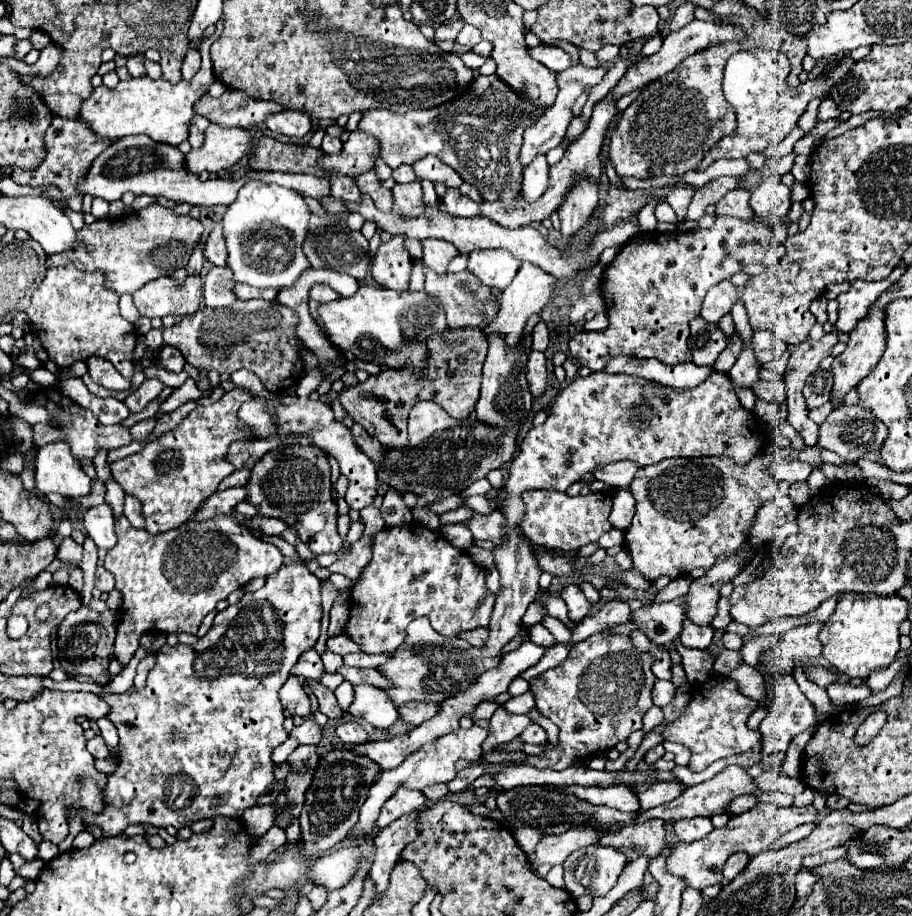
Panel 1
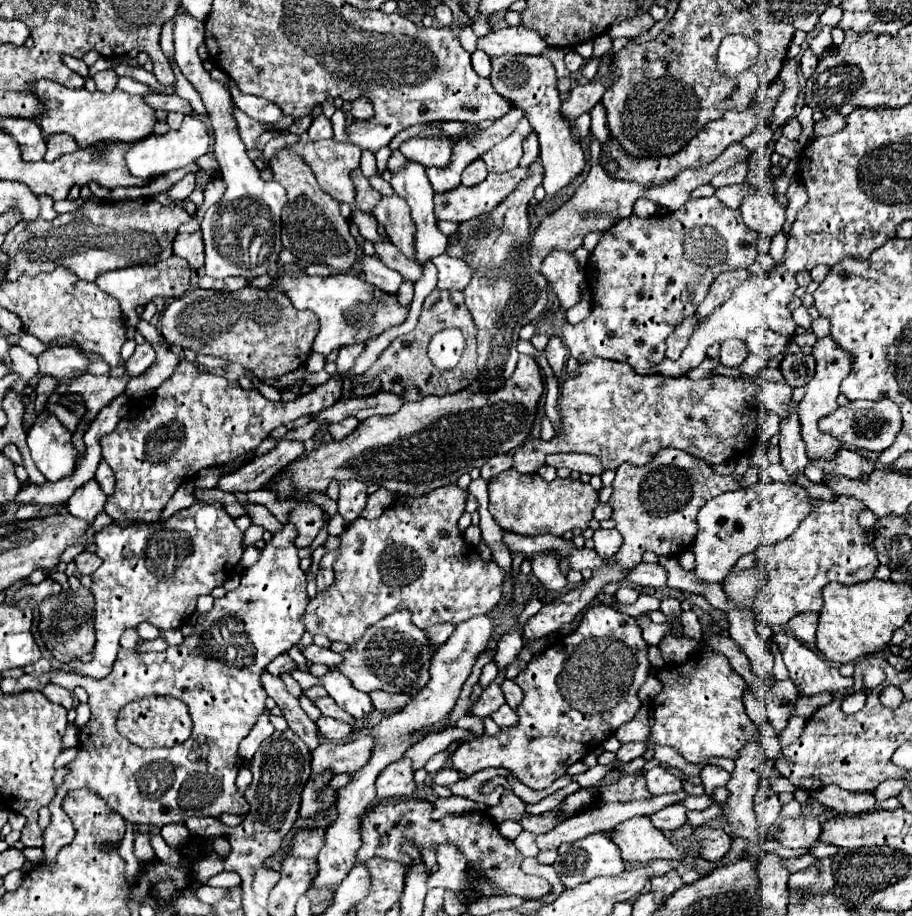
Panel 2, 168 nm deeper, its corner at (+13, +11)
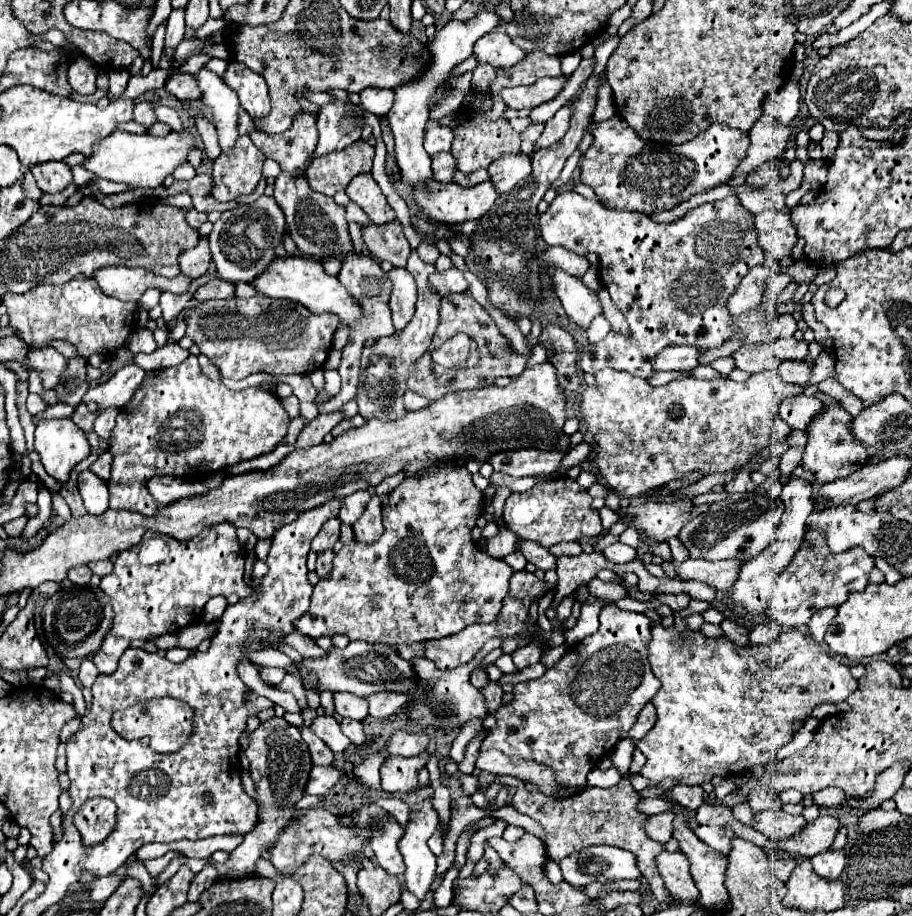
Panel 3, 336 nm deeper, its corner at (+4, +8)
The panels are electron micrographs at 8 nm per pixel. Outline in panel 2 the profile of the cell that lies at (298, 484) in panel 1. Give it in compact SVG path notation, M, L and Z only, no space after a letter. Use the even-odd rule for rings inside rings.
M306 503L306 505L298 505L292 515L290 521L296 525L298 529L298 537L296 537L296 545L298 547L310 547L310 543L316 539L316 535L322 531L322 527L326 525L324 513L318 505L314 503Z

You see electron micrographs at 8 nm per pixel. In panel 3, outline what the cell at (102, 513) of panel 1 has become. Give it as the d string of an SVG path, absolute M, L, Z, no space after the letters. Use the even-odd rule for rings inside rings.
M83 470L79 474L79 492L83 504L91 516L101 516L109 508L109 490L107 482L95 476L91 470Z

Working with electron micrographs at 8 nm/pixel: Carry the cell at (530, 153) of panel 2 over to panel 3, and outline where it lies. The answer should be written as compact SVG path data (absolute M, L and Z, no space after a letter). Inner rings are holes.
M535 124L535 126L529 126L523 134L521 134L521 152L533 156L539 148L537 148L537 140L543 132L543 126L541 124Z

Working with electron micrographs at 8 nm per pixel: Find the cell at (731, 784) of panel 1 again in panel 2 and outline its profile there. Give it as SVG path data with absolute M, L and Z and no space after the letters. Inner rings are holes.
M680 791L680 793L674 793L674 795L662 795L662 797L652 797L652 799L644 799L644 801L632 801L632 803L608 803L604 807L596 807L596 809L588 809L588 811L582 811L570 819L566 819L564 823L560 823L558 827L554 827L552 831L544 833L544 835L536 835L536 843L540 849L556 849L558 845L562 843L572 843L576 839L582 839L586 835L592 835L592 833L606 833L610 829L614 829L618 823L624 823L632 817L638 817L638 815L652 815L660 809L664 809L666 805L672 805L672 803L678 803L680 799L688 797L686 791Z

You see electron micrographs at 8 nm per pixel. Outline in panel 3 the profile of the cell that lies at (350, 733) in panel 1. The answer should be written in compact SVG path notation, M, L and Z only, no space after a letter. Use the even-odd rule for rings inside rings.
M317 716L311 728L333 752L341 752L351 746L351 740L341 732L341 726L333 716Z

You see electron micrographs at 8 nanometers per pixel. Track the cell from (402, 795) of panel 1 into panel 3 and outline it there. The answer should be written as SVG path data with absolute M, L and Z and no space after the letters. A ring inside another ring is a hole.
M423 752L421 756L413 758L393 758L385 768L381 768L381 788L389 794L407 794L419 786L419 772L427 764L429 754Z

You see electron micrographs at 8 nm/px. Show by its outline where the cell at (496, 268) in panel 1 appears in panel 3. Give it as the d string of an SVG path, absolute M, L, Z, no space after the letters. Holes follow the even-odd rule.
M451 266L445 272L435 272L433 276L429 276L431 288L435 288L437 292L445 294L445 292L467 292L469 290L469 282L465 280L465 272Z

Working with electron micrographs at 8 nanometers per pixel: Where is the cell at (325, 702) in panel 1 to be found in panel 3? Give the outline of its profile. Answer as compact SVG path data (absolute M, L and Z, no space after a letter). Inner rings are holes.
M343 718L343 720L341 720L341 730L349 736L349 740L351 740L355 746L361 746L361 744L365 742L365 734L363 734L363 724L361 724L361 722Z

